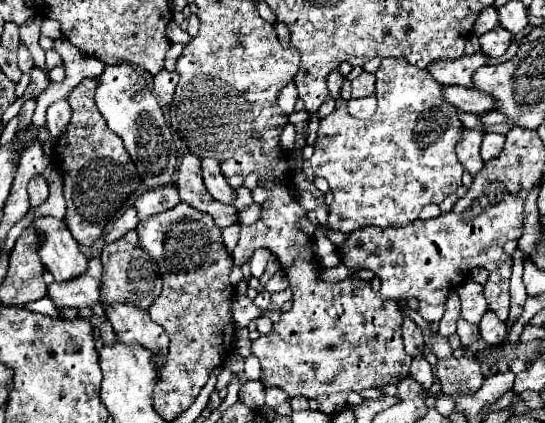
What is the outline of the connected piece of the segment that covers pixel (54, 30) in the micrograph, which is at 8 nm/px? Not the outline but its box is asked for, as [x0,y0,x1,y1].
[42,18,60,40]

